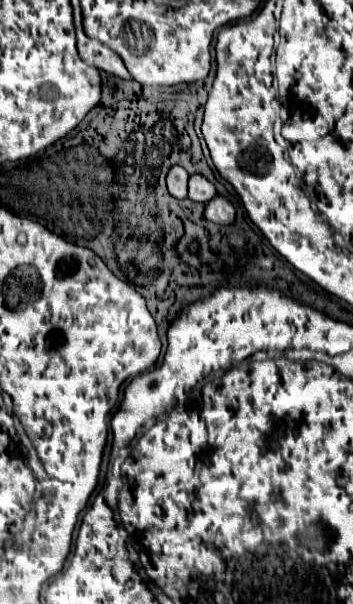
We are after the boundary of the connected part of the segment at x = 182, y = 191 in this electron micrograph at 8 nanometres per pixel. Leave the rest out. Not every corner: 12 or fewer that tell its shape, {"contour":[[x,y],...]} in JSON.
{"contour":[[180,165],[166,175],[168,191],[184,199],[188,195],[188,171]]}

